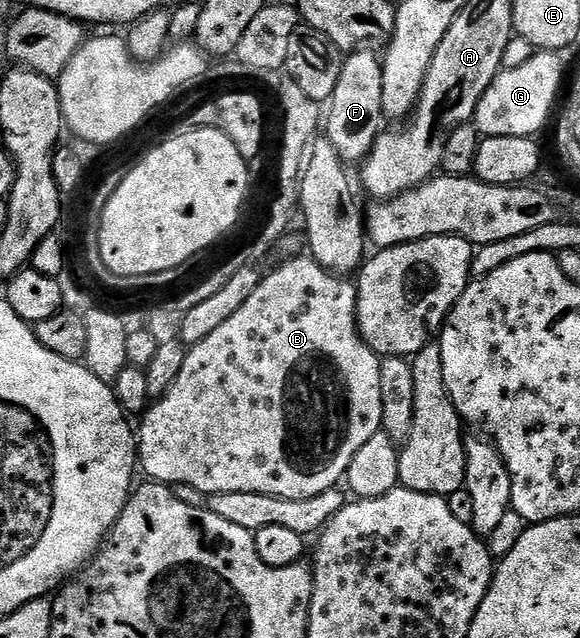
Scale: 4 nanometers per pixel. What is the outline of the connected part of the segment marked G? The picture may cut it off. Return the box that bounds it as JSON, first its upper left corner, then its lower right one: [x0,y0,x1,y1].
[472,50,562,137]

